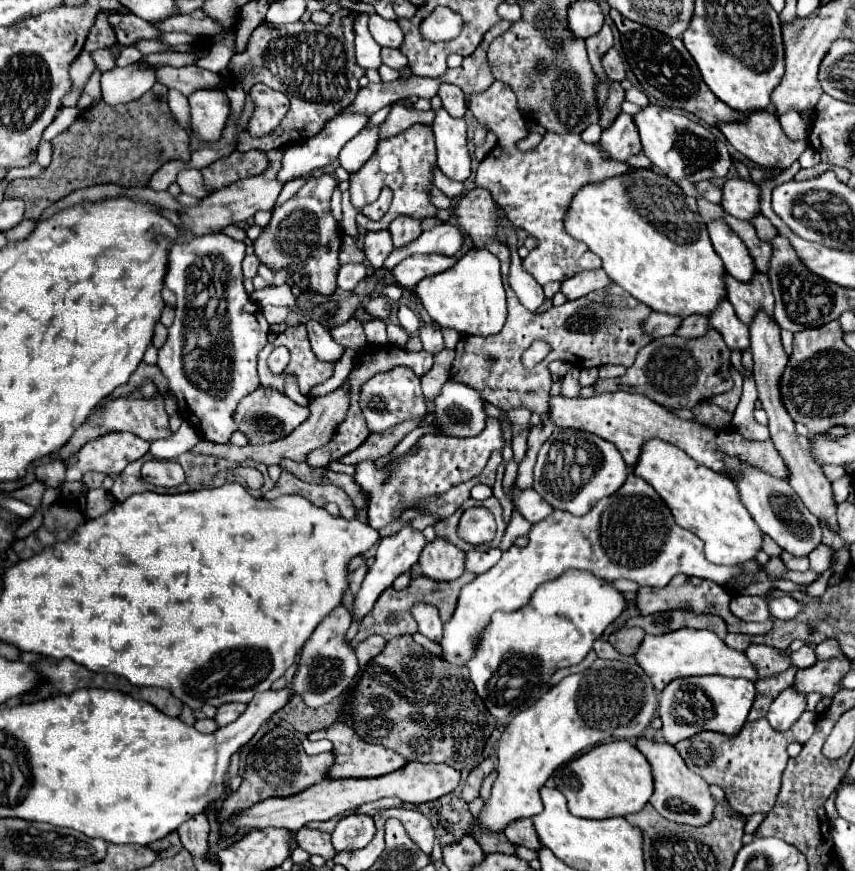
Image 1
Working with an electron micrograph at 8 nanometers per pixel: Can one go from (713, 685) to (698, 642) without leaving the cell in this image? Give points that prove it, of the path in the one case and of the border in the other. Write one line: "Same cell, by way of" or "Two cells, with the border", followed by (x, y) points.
Two cells, with the border (659, 693), (671, 681), (674, 681), (675, 679), (681, 677), (720, 675), (730, 678), (745, 678), (749, 681), (755, 682)

